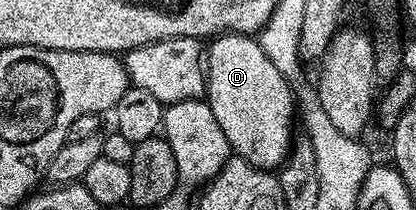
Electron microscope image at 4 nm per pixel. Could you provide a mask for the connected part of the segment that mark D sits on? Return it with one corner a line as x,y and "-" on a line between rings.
225,33
215,36
206,51
206,102
218,117
229,148
250,165
276,169
288,158
294,142
294,91
274,69
253,36

